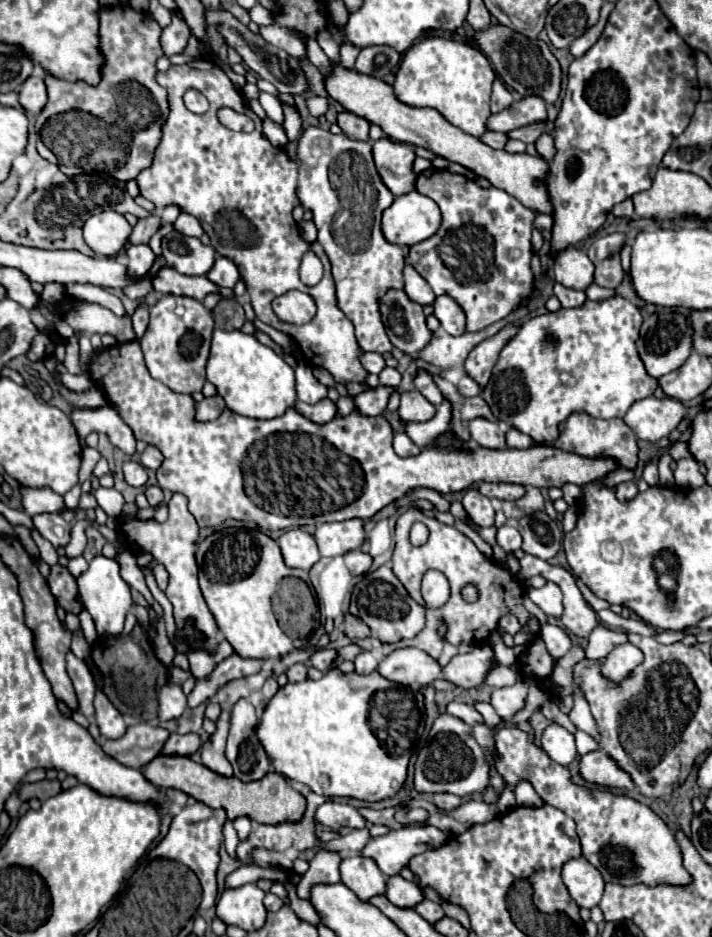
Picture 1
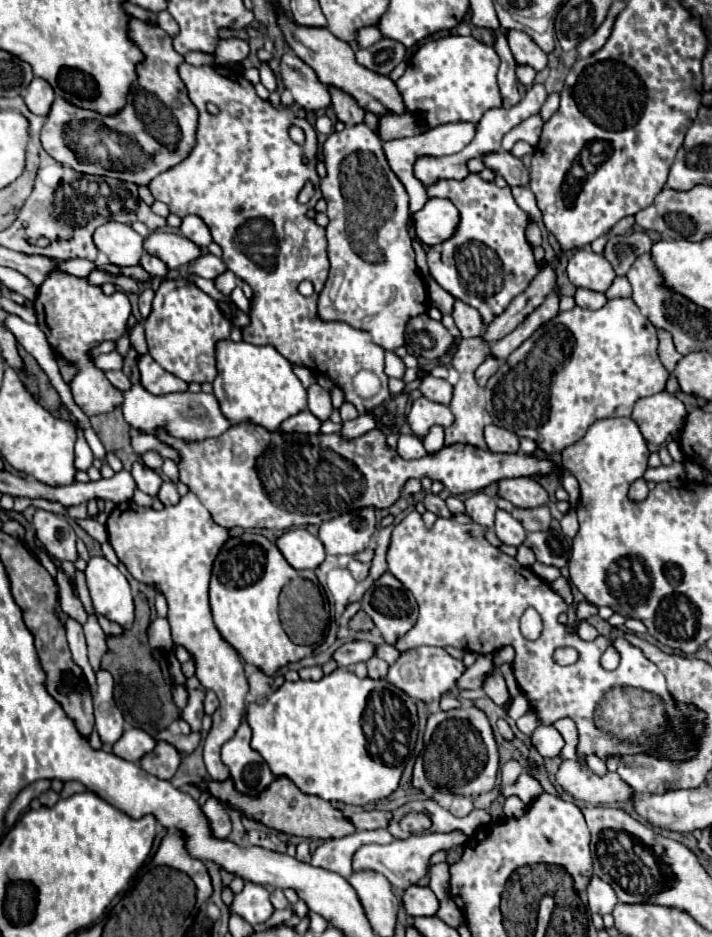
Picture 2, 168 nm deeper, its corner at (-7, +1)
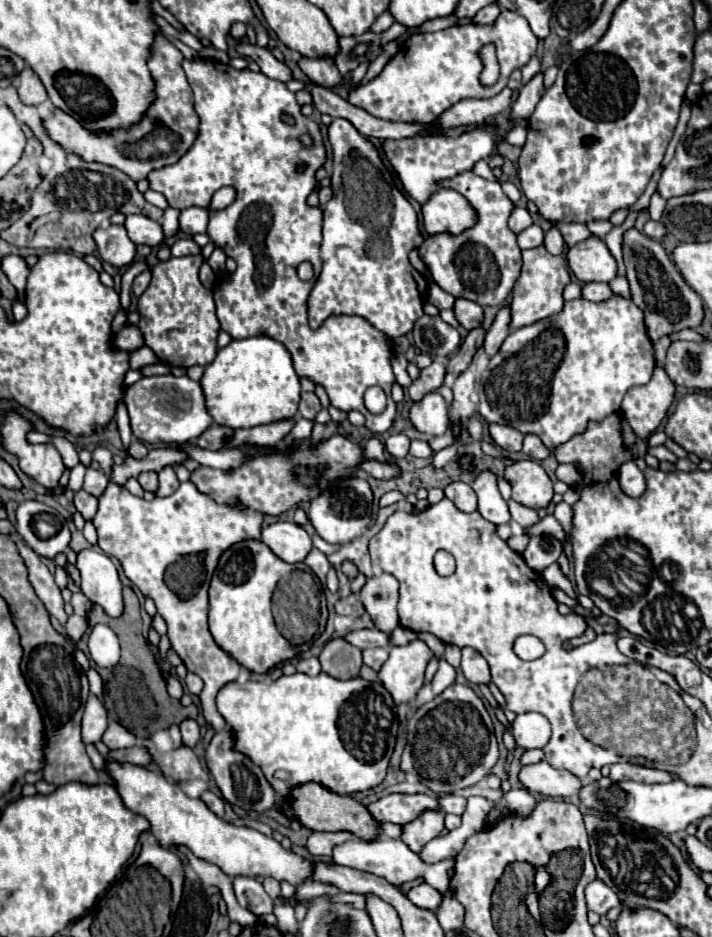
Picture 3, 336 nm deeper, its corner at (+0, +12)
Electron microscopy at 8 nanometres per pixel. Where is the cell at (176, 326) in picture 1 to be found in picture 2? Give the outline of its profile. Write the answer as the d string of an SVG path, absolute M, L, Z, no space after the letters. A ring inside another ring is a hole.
M189 279L163 281L153 299L153 311L145 319L147 345L151 341L151 357L169 373L181 377L187 383L213 383L217 375L215 367L215 343L227 339L231 323L223 317L209 295L197 289Z

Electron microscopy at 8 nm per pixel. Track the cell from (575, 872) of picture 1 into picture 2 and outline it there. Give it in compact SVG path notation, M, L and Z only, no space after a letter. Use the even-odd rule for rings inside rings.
M597 875L591 877L589 885L587 885L588 909L591 913L605 915L611 913L615 903L617 903L617 895L611 889L609 883L605 883L603 879L599 879Z

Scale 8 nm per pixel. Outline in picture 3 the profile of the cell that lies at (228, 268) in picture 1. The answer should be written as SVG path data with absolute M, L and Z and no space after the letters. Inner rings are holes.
M184 238L184 240L176 240L170 248L172 256L188 256L188 254L198 254L200 246L192 240L192 238Z

